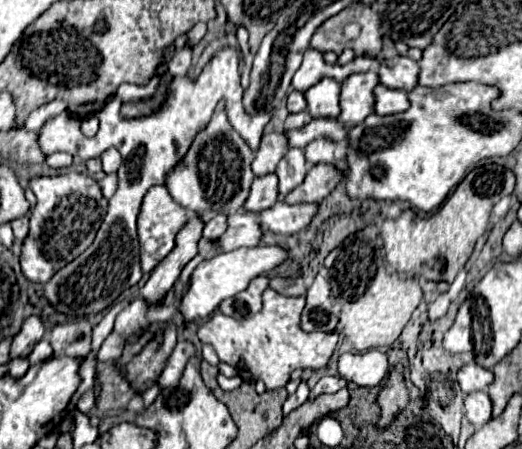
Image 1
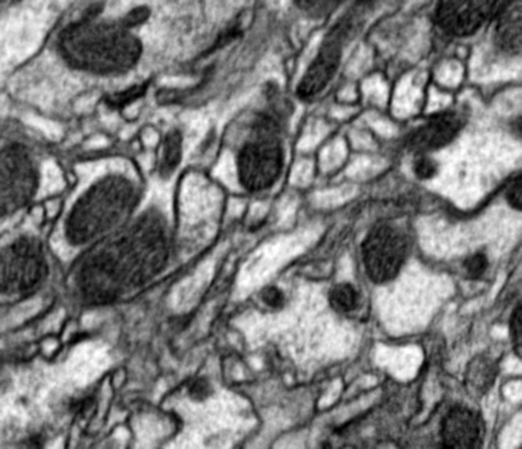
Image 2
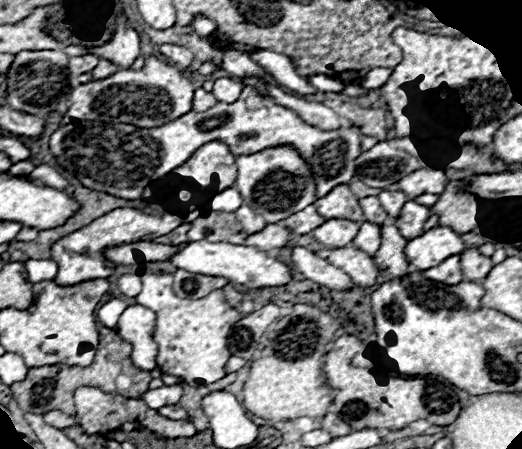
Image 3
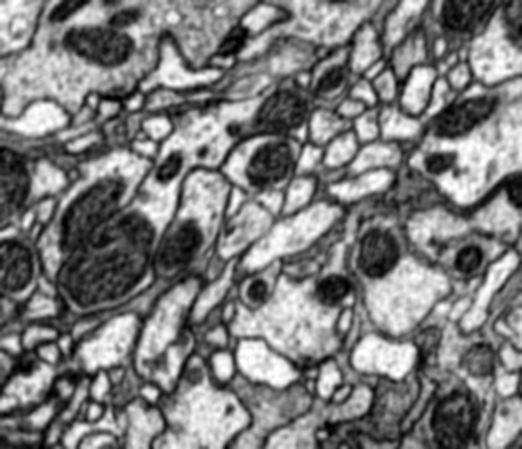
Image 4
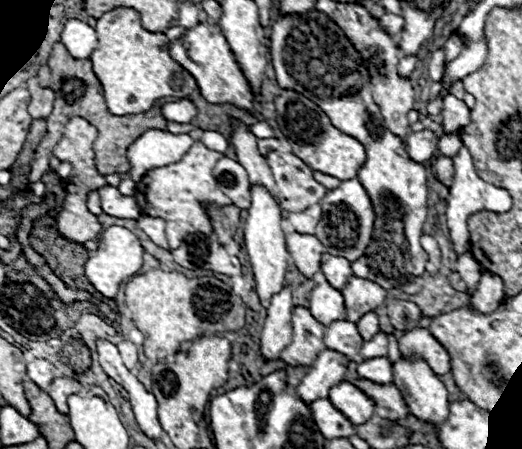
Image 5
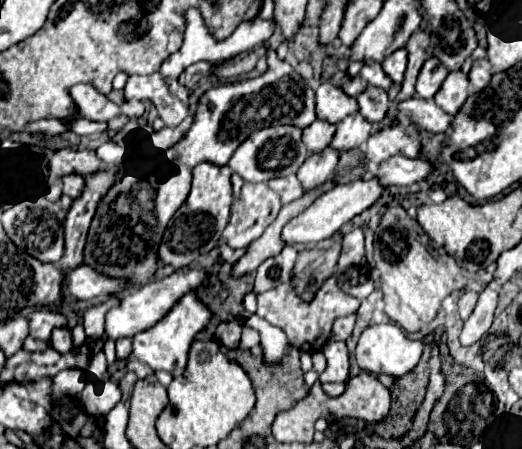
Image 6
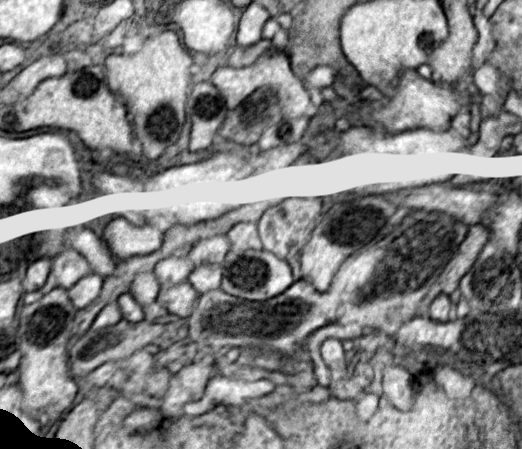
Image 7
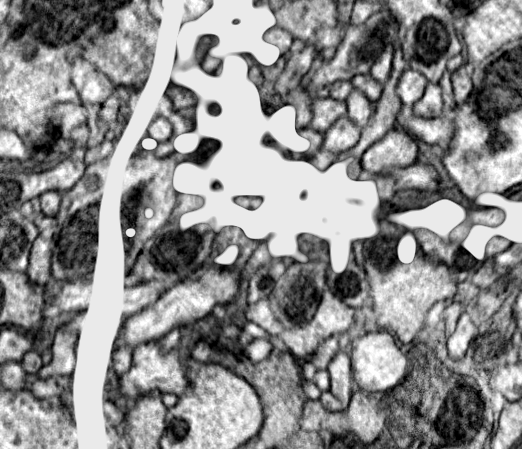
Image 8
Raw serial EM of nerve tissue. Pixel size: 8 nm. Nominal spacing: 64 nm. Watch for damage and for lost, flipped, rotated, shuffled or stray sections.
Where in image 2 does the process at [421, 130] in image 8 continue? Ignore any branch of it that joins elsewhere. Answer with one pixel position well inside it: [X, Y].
[378, 123]

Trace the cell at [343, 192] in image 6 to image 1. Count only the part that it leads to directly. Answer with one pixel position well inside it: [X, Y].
[217, 278]

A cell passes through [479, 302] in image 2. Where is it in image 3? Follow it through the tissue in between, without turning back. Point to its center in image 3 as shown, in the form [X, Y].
[313, 440]

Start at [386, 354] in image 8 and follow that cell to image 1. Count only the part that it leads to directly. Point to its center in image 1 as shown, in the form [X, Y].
[366, 370]

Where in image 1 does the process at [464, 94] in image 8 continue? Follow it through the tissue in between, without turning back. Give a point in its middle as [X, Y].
[400, 74]

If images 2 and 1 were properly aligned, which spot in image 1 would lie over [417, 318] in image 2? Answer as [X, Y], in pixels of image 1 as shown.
[382, 330]

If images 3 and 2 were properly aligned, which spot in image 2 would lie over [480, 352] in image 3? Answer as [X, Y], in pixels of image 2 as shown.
[517, 130]

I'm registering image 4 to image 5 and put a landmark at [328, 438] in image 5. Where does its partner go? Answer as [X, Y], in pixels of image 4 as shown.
[453, 92]

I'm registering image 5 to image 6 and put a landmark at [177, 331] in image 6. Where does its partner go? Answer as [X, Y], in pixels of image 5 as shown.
[213, 64]

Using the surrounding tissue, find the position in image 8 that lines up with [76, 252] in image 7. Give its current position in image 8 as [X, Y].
[436, 118]

